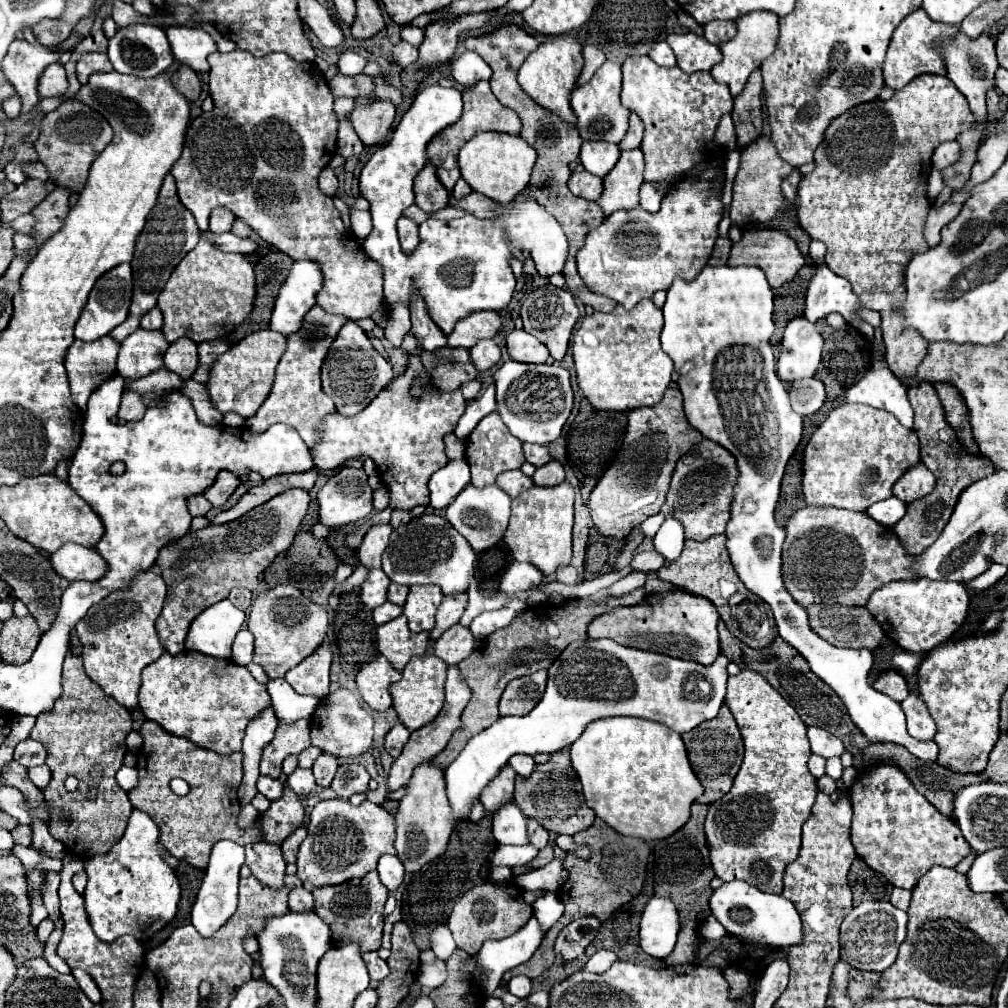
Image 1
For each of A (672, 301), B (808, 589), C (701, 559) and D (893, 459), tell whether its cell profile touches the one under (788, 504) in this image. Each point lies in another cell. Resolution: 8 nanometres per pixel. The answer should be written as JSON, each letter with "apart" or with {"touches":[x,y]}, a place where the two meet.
{"A":{"touches":[779,495]},"B":{"touches":[792,514]},"C":"apart","D":{"touches":[801,483]}}

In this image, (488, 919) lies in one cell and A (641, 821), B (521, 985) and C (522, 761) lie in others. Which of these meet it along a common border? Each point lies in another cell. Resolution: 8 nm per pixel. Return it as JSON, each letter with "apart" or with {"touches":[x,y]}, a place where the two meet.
{"A":"apart","B":"apart","C":"apart"}

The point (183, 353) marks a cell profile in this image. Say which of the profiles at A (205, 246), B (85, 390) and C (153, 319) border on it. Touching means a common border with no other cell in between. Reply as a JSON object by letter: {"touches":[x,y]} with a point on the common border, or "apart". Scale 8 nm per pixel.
{"A":{"touches":[187,337]},"B":"apart","C":"apart"}

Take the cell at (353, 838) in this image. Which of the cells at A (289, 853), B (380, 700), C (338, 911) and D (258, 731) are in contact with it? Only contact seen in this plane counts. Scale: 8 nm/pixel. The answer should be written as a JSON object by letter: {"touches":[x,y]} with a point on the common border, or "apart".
{"A":{"touches":[300,844]},"B":"apart","C":{"touches":[344,881]},"D":"apart"}

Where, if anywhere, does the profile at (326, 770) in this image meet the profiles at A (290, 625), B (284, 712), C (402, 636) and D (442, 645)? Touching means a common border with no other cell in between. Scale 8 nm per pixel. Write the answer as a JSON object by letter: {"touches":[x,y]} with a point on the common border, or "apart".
{"A":"apart","B":"apart","C":"apart","D":"apart"}

